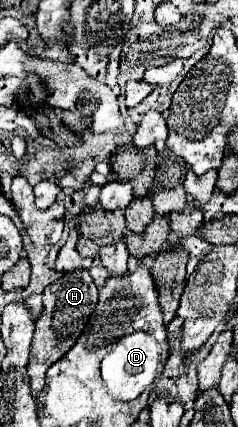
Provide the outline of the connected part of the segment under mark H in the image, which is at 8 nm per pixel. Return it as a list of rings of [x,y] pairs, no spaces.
[[[87,271],[65,273],[59,281],[55,281],[43,291],[43,311],[41,311],[41,317],[35,321],[37,327],[35,327],[35,335],[31,343],[31,357],[27,363],[33,397],[37,397],[43,391],[45,371],[75,345],[95,305],[97,305],[97,287],[93,285],[93,279],[89,277]]]

